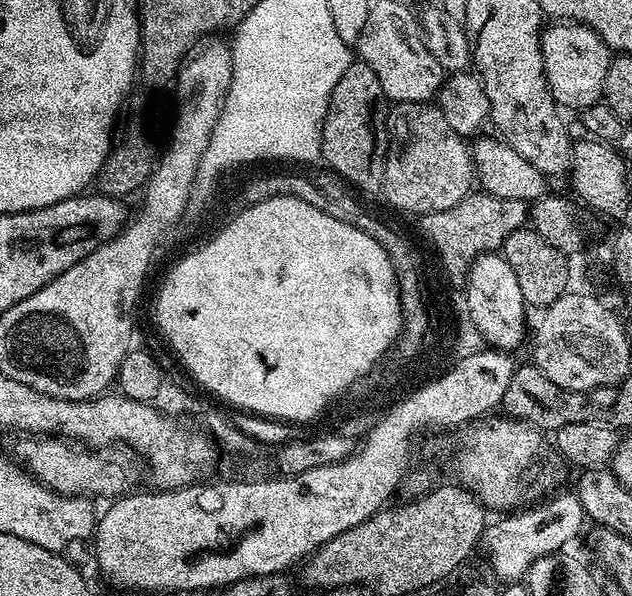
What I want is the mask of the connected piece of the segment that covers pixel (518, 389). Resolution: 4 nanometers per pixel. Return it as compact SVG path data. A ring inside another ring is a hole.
M533 363L519 364L515 368L508 390L505 392L502 409L507 416L526 421L548 433L555 433L564 425L573 423L590 422L605 425L606 417L608 417L608 409L593 403L589 394L560 387L548 379Z

